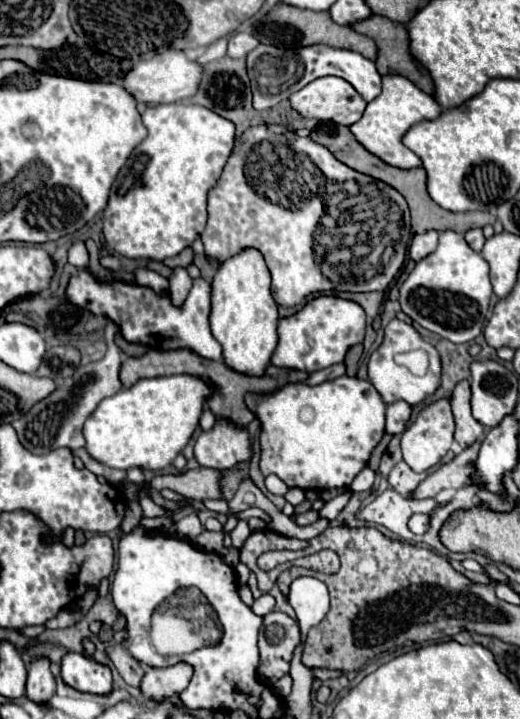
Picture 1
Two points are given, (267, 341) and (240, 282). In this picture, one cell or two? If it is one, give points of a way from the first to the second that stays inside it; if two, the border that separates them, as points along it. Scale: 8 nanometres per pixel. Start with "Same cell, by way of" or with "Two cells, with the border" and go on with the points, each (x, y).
Same cell, by way of (245, 312)

